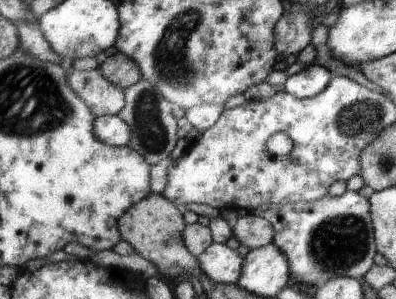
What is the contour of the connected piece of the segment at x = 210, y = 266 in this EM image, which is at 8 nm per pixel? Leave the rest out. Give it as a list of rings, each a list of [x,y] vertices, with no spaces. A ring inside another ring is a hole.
[[[214,242],[198,256],[199,266],[205,276],[216,283],[236,283],[242,275],[244,257],[225,243]]]

